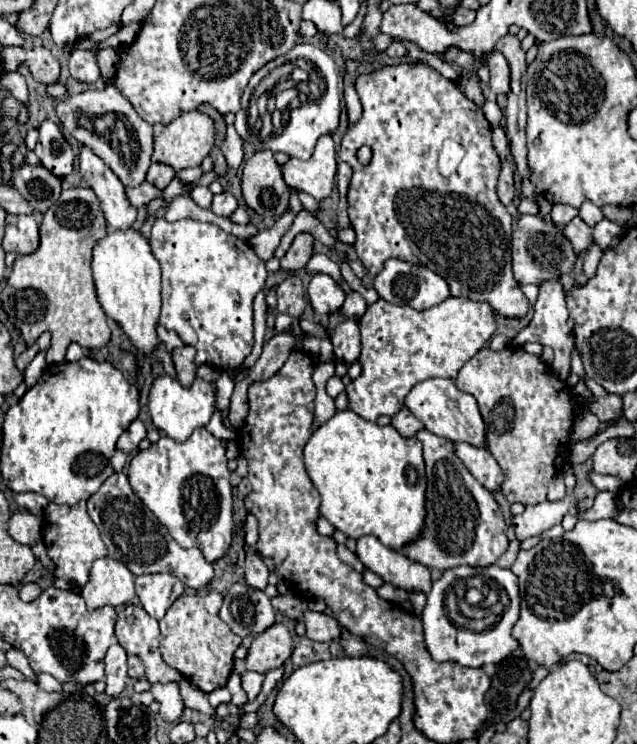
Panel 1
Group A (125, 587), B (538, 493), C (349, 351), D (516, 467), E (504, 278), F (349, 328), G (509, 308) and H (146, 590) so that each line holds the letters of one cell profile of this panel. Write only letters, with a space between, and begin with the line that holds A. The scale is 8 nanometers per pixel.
A
B D
C F
E G
H

